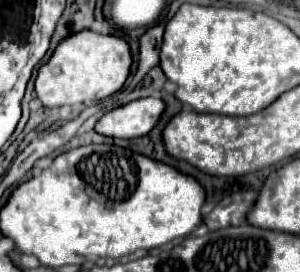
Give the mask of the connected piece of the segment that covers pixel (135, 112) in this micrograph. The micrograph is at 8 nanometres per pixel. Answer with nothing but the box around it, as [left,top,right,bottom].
[97,97,165,139]

